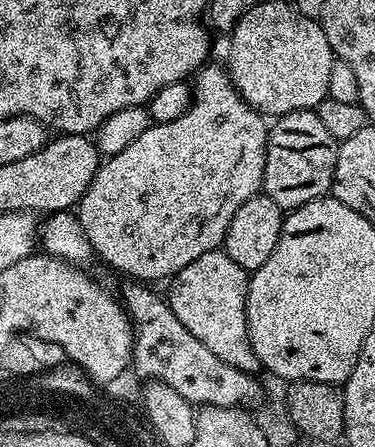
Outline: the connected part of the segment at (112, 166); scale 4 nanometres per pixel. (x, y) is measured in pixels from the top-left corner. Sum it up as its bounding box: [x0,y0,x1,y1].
[77,65,269,281]

